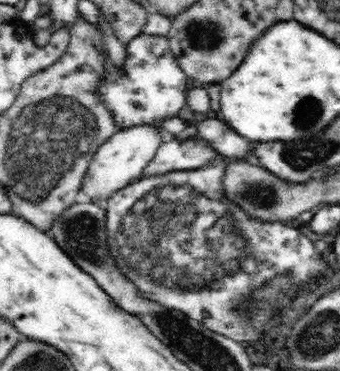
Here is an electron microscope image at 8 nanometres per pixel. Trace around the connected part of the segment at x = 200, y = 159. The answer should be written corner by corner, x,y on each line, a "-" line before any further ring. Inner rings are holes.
175,136
166,137
141,176
158,173
162,175
171,170
201,169
219,157
221,152
201,138
181,140

